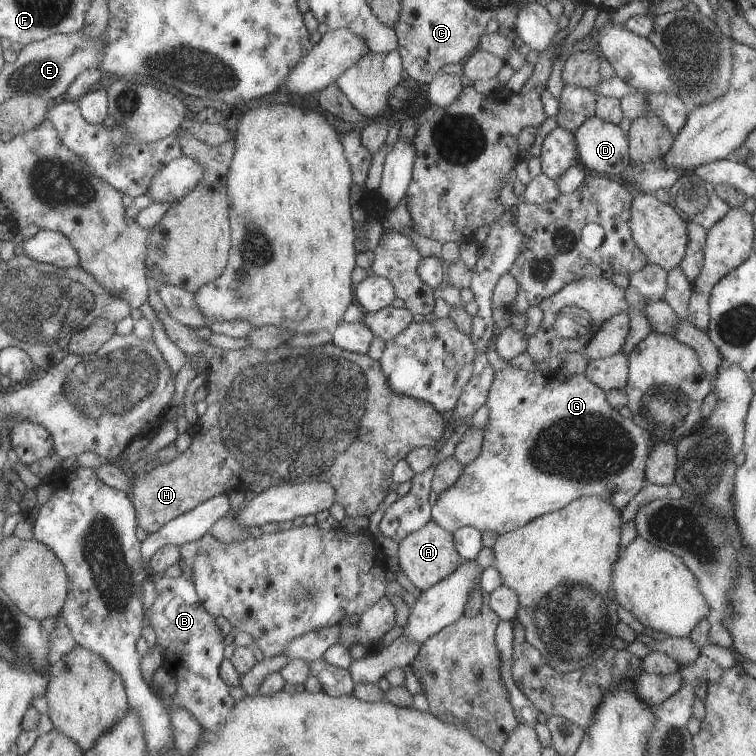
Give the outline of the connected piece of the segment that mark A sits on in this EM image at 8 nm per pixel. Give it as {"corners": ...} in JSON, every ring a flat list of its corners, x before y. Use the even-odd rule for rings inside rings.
{"corners":[[432,520,419,530,409,533,397,546,400,570,420,591,427,590,442,578,448,577,459,566,460,558,454,547,452,534]]}

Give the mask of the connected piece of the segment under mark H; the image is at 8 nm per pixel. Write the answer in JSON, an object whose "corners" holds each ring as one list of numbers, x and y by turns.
{"corners":[[153,280,148,281,148,296,145,302,151,309,155,311,158,320,164,326,164,332,169,340,179,348,183,353,189,356,196,351,203,354,204,359,208,362,208,381,206,382,206,390,208,391,204,401,206,402,206,411,202,416,196,418,189,428,192,441,187,450,177,454,170,462,161,462,161,464,153,467,147,474,139,473,132,476,133,486,129,490,130,501,134,506,136,521,146,533,157,532,164,524,167,524,172,518,178,517,187,511,193,510,198,504,215,495,227,495,229,491,255,490,255,486,263,488,282,485,285,482,303,481,325,481,331,485,334,490,334,501,340,504,345,510,345,516,369,516,377,510,377,506,385,498,389,492,389,484,392,483,392,468,394,464,412,449,412,447,434,447,438,448,439,443,446,437,448,430,448,422,441,418,433,406,417,399,396,395,387,384,385,375,380,371,380,362,371,359,368,355,360,355,352,353,342,348,336,347,333,343,325,343,324,345,314,347,289,347,281,344,274,349,266,351,257,350,253,347,245,347,234,351,227,351,218,347,207,345,205,341,196,338,195,331,188,326,182,325,177,319,174,319,165,308,163,301,159,298]]}

